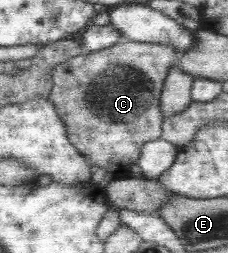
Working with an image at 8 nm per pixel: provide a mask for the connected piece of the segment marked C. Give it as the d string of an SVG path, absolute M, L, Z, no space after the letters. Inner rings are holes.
M123 40L117 45L78 55L54 68L54 87L50 99L54 100L58 113L68 127L69 140L77 146L82 156L90 160L92 166L104 167L113 173L114 179L130 177L132 164L141 159L145 144L163 135L165 116L161 110L161 92L177 52L170 46Z

